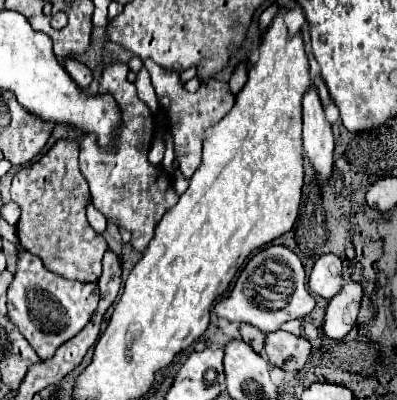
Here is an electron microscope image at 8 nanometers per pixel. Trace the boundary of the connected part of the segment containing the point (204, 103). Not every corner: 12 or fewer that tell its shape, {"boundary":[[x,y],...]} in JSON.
{"boundary":[[143,60],[189,180],[205,130],[235,104],[227,82],[189,94],[179,72]]}

